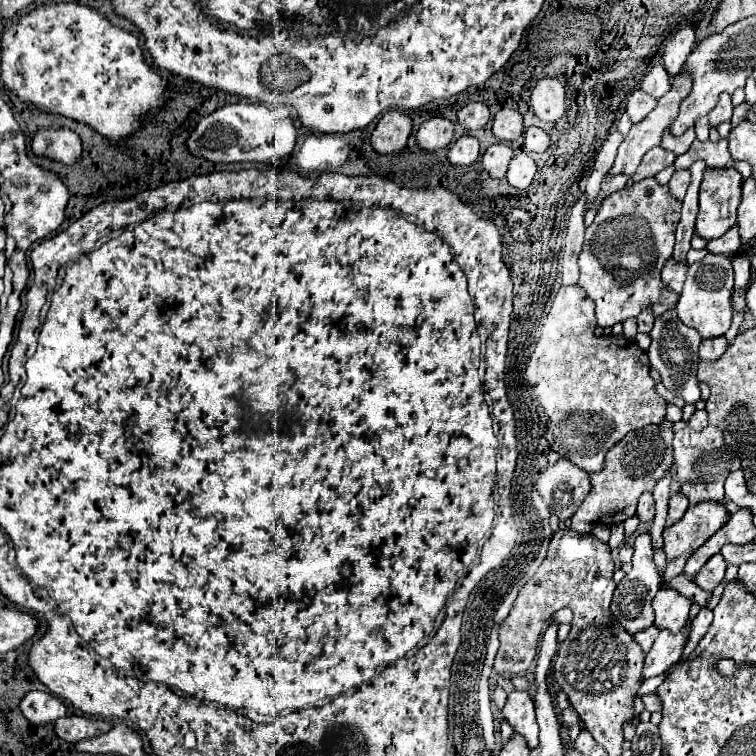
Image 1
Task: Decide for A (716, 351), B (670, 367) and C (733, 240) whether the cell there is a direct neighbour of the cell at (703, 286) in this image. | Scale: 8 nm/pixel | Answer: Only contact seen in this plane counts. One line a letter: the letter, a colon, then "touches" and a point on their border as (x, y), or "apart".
A: touches (713, 337)
B: touches (686, 324)
C: touches (720, 254)

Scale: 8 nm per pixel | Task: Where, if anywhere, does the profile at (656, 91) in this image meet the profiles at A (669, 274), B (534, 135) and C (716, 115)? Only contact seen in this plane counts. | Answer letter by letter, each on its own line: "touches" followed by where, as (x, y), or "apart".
A: apart
B: apart
C: apart

